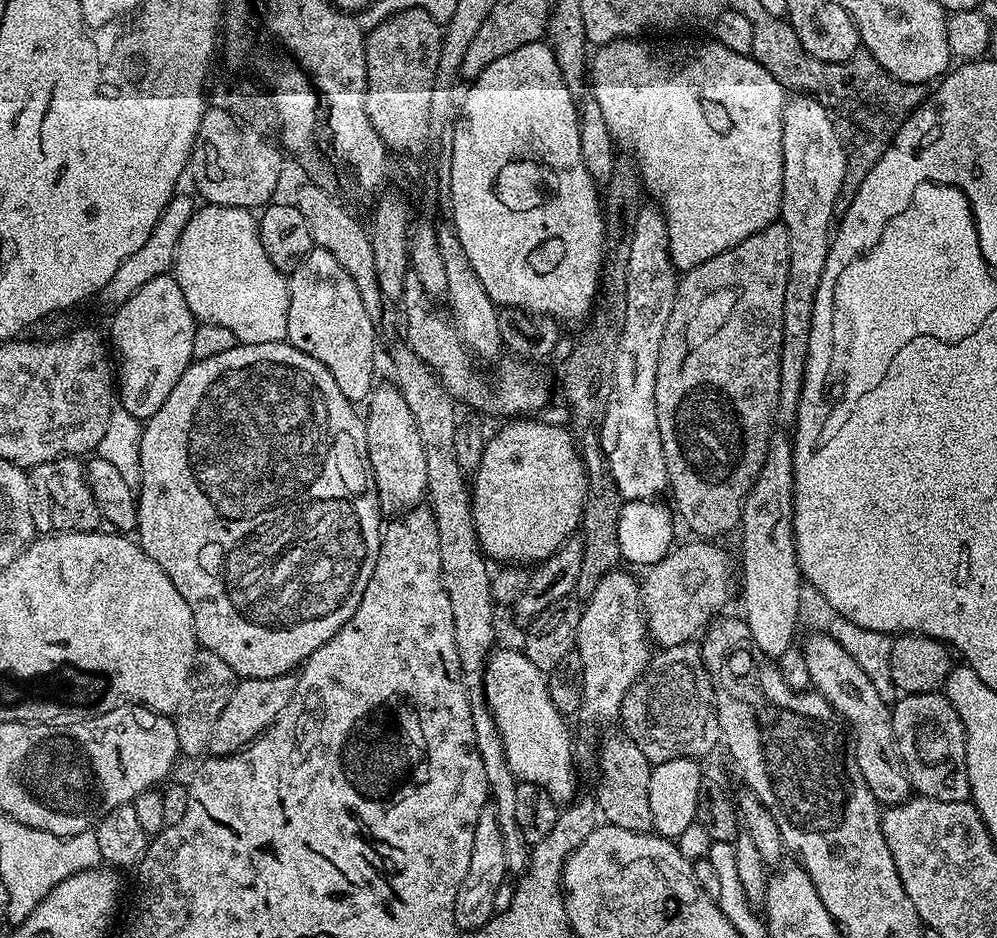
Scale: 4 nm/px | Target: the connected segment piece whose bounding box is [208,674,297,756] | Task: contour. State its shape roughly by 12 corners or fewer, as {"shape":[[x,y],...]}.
{"shape":[[292,674],[241,679],[208,752],[243,752],[282,714]]}

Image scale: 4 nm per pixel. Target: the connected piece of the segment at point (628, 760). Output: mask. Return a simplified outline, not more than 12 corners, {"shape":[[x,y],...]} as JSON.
{"shape":[[628,736],[600,744],[607,823],[652,832],[654,765]]}

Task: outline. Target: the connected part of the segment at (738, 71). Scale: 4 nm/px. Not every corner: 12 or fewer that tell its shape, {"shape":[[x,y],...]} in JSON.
{"shape":[[715,38],[599,45],[686,273],[777,223],[786,90]]}

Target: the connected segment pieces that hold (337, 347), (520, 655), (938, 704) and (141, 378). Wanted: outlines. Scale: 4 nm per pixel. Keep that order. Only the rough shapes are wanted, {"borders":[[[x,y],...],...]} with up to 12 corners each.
{"borders":[[[334,254],[288,276],[287,343],[348,400],[374,387],[378,328]],[[497,647],[484,698],[517,781],[576,792],[569,721],[545,673]],[[943,691],[891,705],[913,789],[968,800],[964,723]],[[175,275],[112,316],[118,404],[146,421],[192,363],[198,321]]]}

